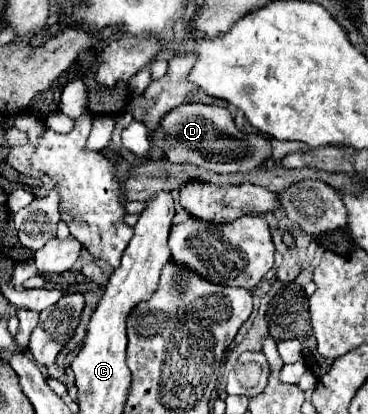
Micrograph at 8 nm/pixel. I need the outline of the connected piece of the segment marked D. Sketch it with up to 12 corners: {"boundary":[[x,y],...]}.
{"boundary":[[225,107],[167,111],[151,143],[169,163],[253,171],[269,139],[241,135]]}

